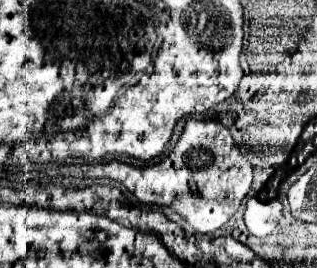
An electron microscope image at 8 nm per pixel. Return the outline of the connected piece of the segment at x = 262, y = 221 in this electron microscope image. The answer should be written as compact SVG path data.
M249 199L245 209L245 225L251 235L267 237L273 233L277 221L281 219L281 213L283 213L283 205L279 201L261 205L261 201Z

